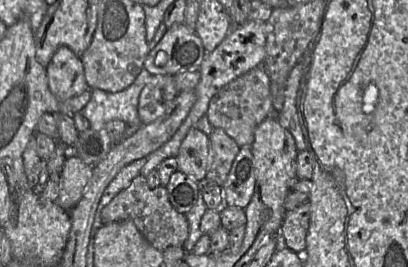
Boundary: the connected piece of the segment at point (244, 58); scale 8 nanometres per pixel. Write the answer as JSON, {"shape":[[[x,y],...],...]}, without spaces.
{"shape":[[[247,20],[241,26],[234,26],[225,39],[212,51],[206,52],[200,65],[200,81],[195,88],[196,101],[189,114],[175,132],[175,134],[160,148],[147,156],[147,161],[141,168],[140,174],[146,176],[165,159],[175,157],[180,145],[192,127],[206,116],[211,98],[225,85],[236,78],[249,72],[253,68],[261,66],[266,56],[267,24],[263,21]]]}

